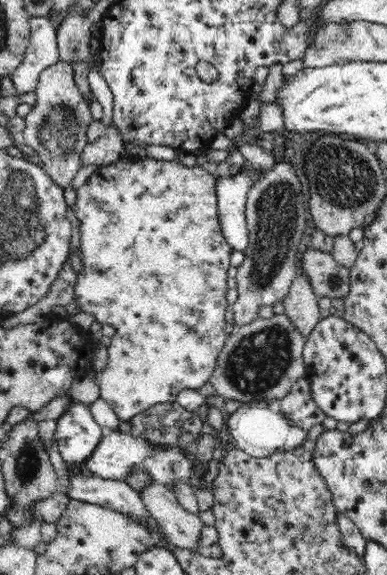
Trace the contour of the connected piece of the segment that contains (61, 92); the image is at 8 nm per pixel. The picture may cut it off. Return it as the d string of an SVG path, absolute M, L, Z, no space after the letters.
M65 62L49 66L41 74L34 92L36 102L24 118L25 128L19 134L20 147L39 157L41 168L63 189L66 203L72 207L76 198L72 182L83 166L82 153L91 143L87 129L95 119L89 101L74 82L73 68Z

